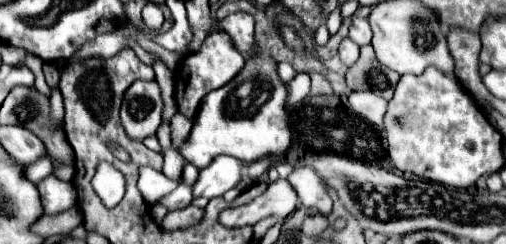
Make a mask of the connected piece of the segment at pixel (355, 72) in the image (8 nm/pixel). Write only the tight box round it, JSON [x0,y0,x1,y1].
[347,46,399,100]

